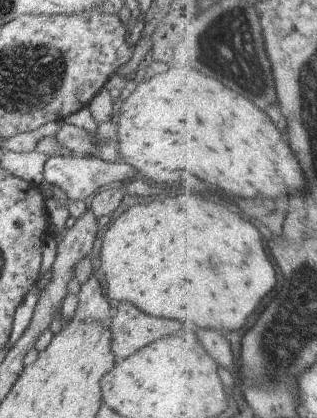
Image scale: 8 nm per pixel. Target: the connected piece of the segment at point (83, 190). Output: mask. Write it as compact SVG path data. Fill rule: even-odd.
M73 153L72 155L47 156L43 164L43 177L50 186L56 185L62 189L66 194L67 201L74 201L76 199L83 200L88 195L92 195L98 187L104 187L108 183L121 182L126 178L135 180L138 178L138 173L122 161L100 160L96 156L80 156Z

